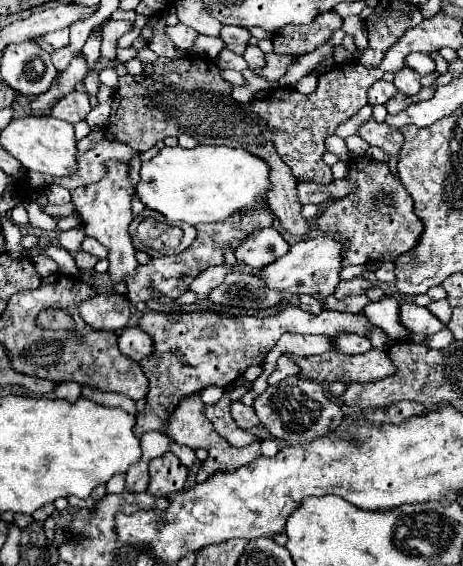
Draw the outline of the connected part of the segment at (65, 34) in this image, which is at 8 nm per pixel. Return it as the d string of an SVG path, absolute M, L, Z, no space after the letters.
M64 29L64 31L56 31L56 33L48 33L44 35L44 39L54 47L54 49L60 49L60 47L66 47L68 41L70 41L70 31Z

